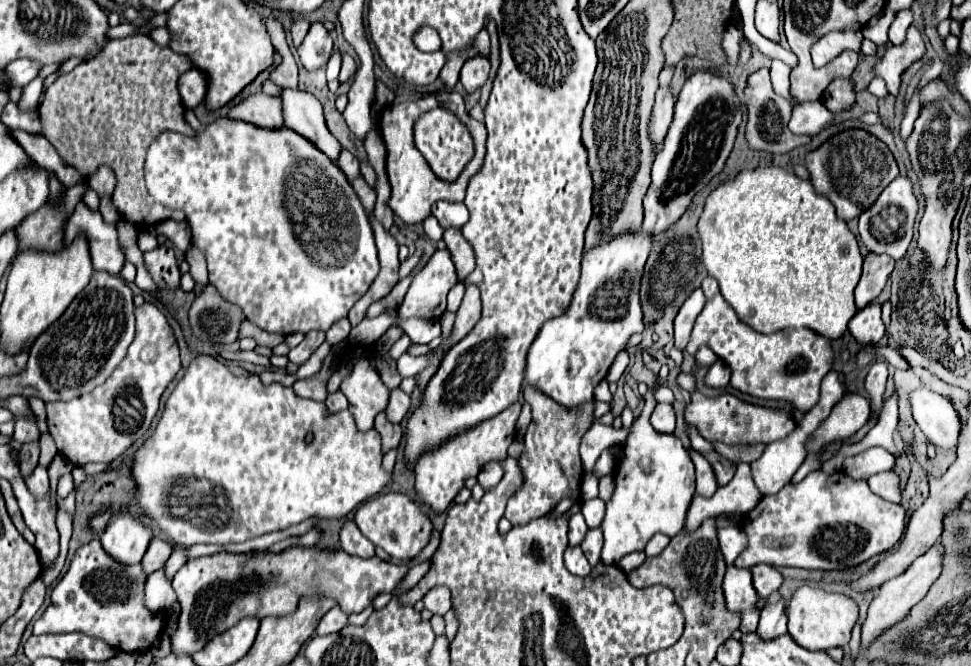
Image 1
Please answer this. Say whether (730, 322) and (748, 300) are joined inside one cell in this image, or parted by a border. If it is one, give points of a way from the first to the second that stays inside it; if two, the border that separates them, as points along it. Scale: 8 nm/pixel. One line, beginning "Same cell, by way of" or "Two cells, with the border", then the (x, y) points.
Two cells, with the border (721, 291), (722, 297), (728, 302), (728, 305), (732, 306), (738, 317), (744, 323), (750, 325), (752, 329), (759, 331)

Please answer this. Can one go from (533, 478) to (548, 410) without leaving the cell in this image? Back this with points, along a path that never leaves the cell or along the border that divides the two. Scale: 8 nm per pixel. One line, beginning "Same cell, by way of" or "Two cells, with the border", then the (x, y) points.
Same cell, by way of (537, 478), (542, 463), (536, 437), (546, 422)

